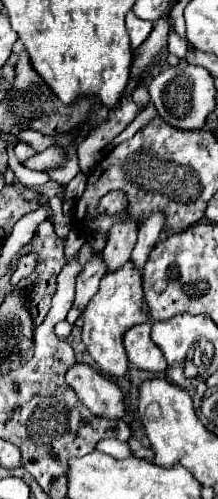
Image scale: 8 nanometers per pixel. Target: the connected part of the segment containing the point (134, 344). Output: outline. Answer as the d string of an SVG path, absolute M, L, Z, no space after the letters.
M152 320L132 326L124 334L124 348L126 348L128 360L136 368L150 370L150 372L160 372L160 370L166 368L166 360L164 360L160 348L152 342L150 328L152 328Z

